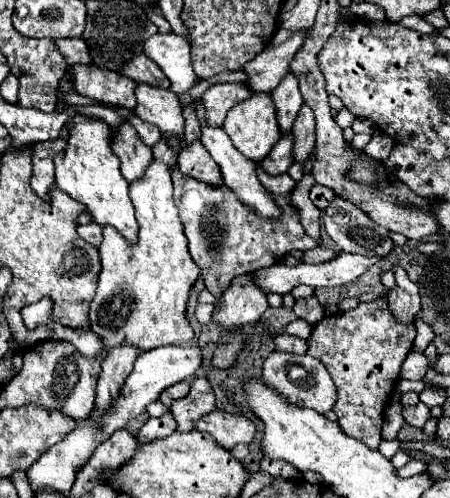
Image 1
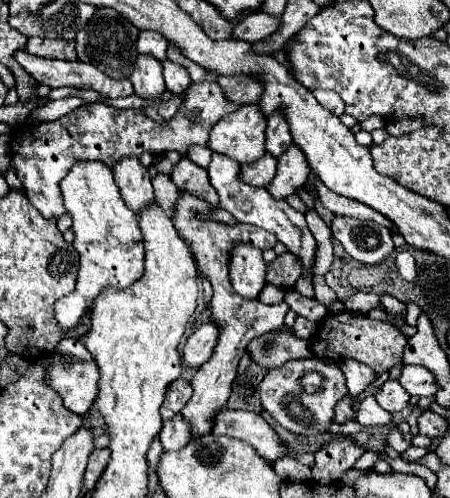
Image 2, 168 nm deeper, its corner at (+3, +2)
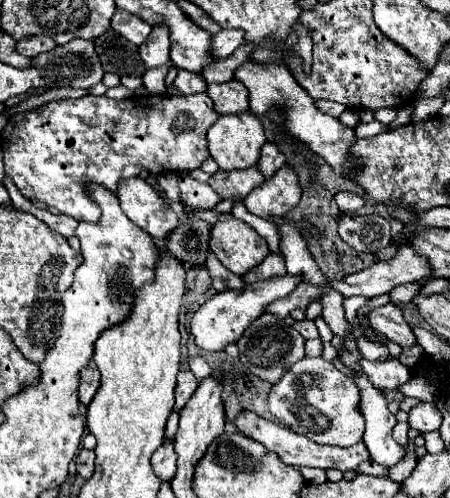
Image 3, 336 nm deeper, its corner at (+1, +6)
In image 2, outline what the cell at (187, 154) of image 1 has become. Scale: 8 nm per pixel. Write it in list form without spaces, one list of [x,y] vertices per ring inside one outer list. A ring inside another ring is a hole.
[[[181,158],[177,162],[177,166],[171,170],[171,180],[175,182],[175,186],[185,192],[189,190],[193,196],[207,200],[213,208],[217,206],[217,192],[211,188],[209,184],[209,176],[207,170],[199,168],[197,164],[193,164],[189,158]]]

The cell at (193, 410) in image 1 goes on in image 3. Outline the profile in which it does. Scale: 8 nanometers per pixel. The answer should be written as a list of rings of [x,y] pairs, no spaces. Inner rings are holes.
[[[165,438],[163,444],[155,450],[155,454],[151,458],[155,474],[161,480],[171,480],[171,476],[175,476],[175,460],[177,460],[177,456],[175,456],[175,440]]]

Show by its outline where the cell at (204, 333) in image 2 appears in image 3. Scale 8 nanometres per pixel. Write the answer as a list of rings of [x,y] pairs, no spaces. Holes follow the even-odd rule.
[[[283,276],[279,280],[265,280],[265,282],[255,282],[249,284],[247,288],[243,288],[241,292],[219,292],[215,294],[215,298],[209,298],[193,316],[191,320],[191,334],[195,338],[195,344],[199,348],[203,348],[205,352],[221,352],[227,344],[237,342],[243,334],[243,330],[263,314],[263,308],[267,304],[271,304],[277,298],[287,296],[287,292],[291,292],[301,280],[295,276]]]

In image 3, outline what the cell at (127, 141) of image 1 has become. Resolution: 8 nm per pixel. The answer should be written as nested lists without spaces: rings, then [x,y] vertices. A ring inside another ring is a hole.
[[[139,176],[121,180],[117,198],[129,220],[149,232],[155,240],[165,238],[167,232],[179,226],[179,218],[173,208]]]

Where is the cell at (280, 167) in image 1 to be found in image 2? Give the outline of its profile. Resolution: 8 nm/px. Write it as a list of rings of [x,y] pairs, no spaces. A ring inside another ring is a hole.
[[[265,154],[263,158],[259,158],[257,162],[253,164],[245,164],[241,166],[241,174],[239,178],[245,182],[245,184],[251,184],[251,186],[267,186],[269,180],[273,180],[275,176],[275,166],[277,166],[277,160],[269,154]]]

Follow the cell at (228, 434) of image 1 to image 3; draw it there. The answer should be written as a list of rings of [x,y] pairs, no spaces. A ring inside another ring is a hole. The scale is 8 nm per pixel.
[[[249,410],[239,412],[233,424],[243,436],[249,436],[249,438],[261,442],[269,452],[275,452],[285,464],[291,464],[291,466],[313,466],[313,468],[323,468],[323,470],[333,466],[333,468],[345,472],[345,470],[355,470],[363,460],[369,460],[369,452],[367,452],[367,446],[365,446],[363,440],[359,444],[355,444],[355,446],[349,446],[349,448],[315,444],[307,436],[295,434],[293,430],[289,430],[289,428],[285,428],[281,424],[275,424],[271,420],[265,420],[265,418],[257,416],[255,412],[249,412]]]

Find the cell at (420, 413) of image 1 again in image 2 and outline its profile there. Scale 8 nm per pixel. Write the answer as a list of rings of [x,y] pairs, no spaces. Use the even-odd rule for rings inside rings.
[[[387,380],[381,390],[375,392],[375,400],[387,412],[401,412],[409,404],[407,390],[399,384],[399,380]]]

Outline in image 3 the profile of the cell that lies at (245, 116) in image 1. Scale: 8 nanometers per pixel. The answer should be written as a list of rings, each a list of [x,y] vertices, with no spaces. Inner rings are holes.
[[[251,112],[223,114],[209,128],[207,140],[209,140],[209,152],[221,170],[239,170],[239,168],[249,168],[249,166],[257,164],[257,160],[261,156],[261,146],[267,142],[261,120]]]

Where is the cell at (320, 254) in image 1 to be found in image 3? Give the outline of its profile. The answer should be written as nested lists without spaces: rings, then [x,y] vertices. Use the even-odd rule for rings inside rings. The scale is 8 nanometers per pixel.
[[[269,254],[267,260],[263,260],[263,264],[255,266],[251,272],[247,272],[247,276],[243,276],[243,280],[253,284],[253,282],[261,282],[261,280],[281,278],[285,274],[287,274],[287,268],[285,268],[283,256],[281,254]]]

